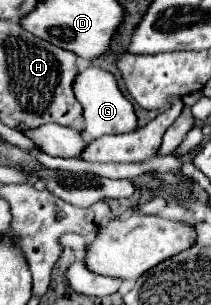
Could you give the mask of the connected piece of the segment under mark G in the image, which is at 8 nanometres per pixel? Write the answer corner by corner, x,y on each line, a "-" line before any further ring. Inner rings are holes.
81,64
73,80
73,92
77,102
83,106
85,134
89,138
101,138
105,134
117,134
117,132
131,132
133,128
137,128
137,116
133,112
133,104
121,94
117,80
111,72
95,64
89,64
89,66

